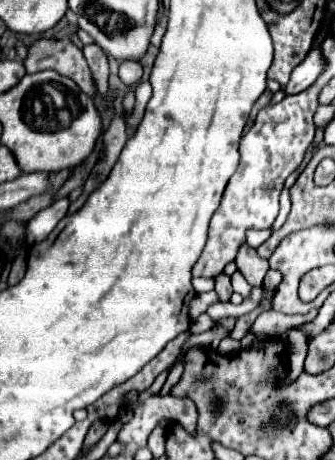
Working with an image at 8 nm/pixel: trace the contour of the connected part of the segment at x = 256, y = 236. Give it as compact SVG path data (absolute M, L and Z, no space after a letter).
M261 229L261 231L251 231L249 233L249 237L247 237L247 243L251 245L251 247L259 247L267 237L271 237L271 233L273 233L273 229Z

